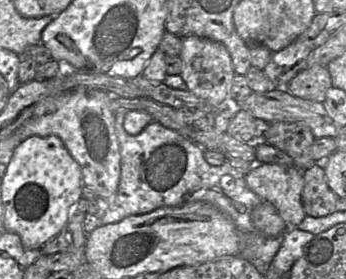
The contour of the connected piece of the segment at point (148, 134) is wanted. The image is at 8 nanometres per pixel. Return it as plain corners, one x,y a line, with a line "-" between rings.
121,108
115,112
115,135
120,147
120,181
117,192
107,201
100,216
100,225
117,223
131,215
149,213
160,207
182,206
190,202
210,203
223,212
245,236
244,250
248,253
258,252
275,256
282,244
283,235
269,237
259,232
251,220
252,210
263,200
247,185
245,174
225,161
221,166
208,164
204,157
204,149
182,136
176,131
164,127
156,121
150,122
139,134
130,135
124,128
127,109

